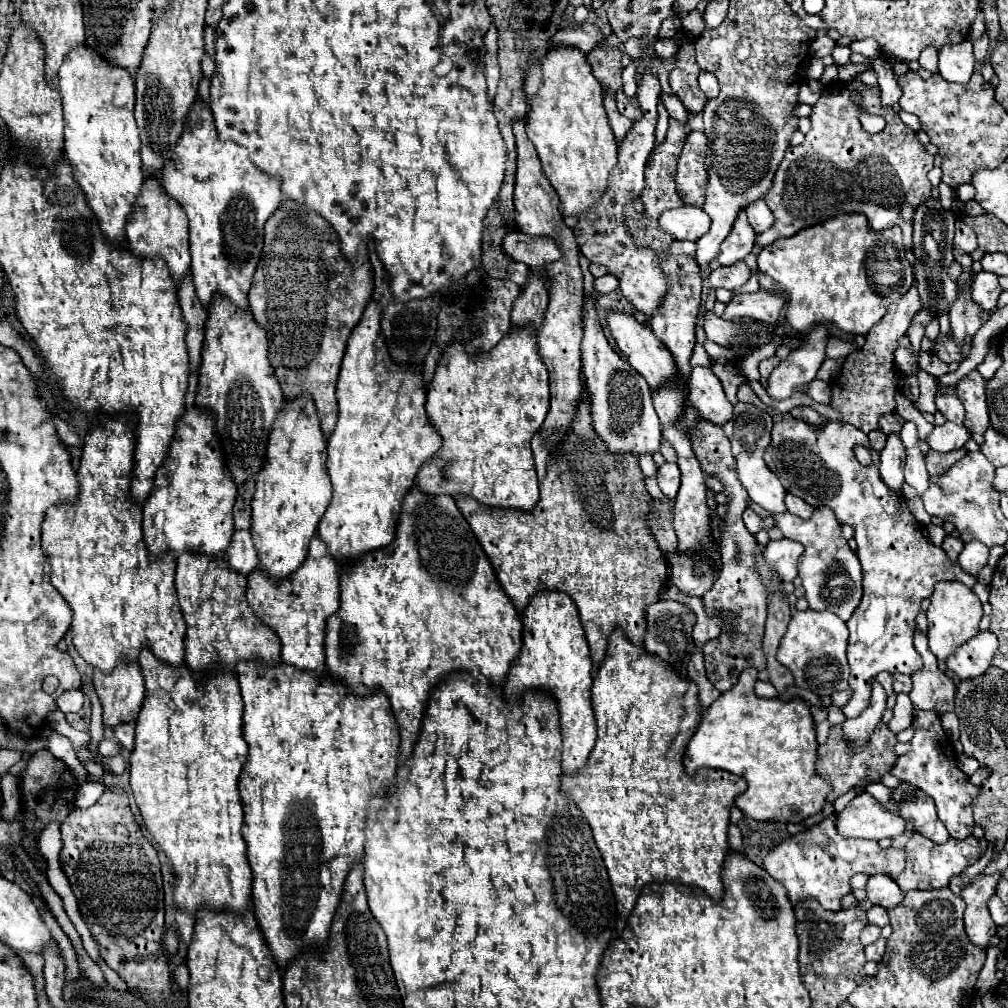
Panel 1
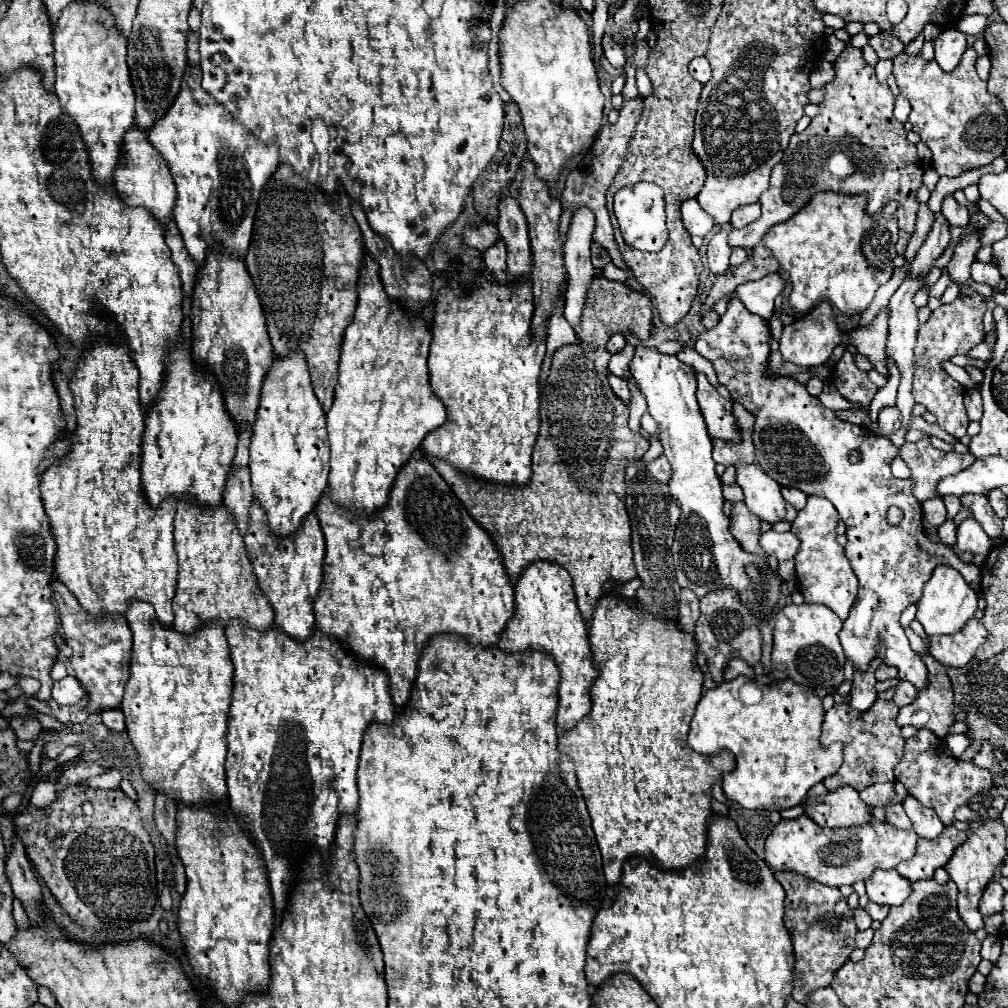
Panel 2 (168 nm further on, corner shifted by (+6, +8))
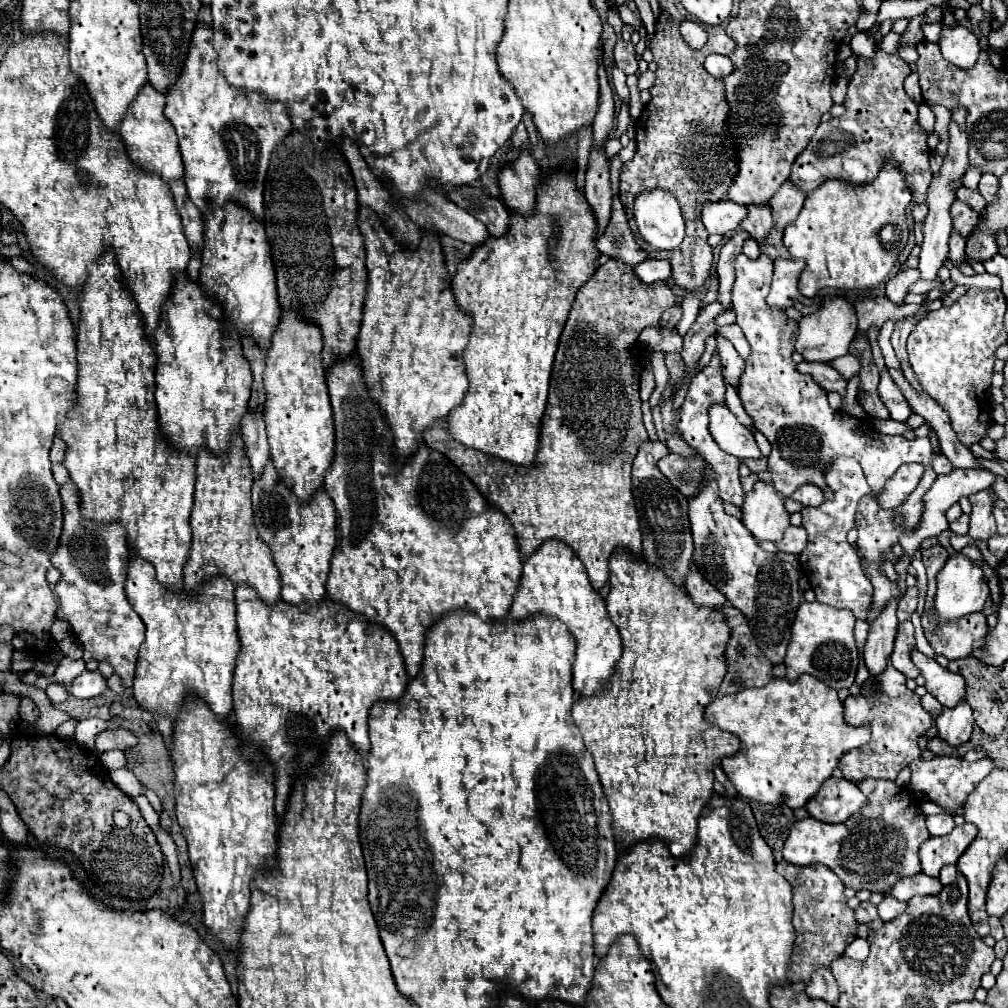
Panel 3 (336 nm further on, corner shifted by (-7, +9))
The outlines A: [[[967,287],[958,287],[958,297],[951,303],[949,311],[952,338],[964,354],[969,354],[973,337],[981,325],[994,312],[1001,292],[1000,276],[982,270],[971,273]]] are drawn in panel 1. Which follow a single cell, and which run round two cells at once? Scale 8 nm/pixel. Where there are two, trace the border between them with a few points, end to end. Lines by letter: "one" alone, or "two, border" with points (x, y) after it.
A: two, border (975, 274), (971, 284), (971, 298), (986, 311), (990, 312)

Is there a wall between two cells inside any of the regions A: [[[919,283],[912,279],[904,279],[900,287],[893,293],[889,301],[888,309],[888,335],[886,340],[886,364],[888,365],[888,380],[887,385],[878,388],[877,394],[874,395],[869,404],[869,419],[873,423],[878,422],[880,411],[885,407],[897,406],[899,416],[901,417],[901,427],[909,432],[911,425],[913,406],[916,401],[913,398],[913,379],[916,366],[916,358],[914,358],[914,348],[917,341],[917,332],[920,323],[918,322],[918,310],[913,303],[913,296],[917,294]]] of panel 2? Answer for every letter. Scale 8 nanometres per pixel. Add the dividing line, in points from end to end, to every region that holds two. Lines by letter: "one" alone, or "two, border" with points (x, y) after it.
A: two, border (888, 358), (893, 360), (899, 375), (899, 383), (895, 395), (896, 405)

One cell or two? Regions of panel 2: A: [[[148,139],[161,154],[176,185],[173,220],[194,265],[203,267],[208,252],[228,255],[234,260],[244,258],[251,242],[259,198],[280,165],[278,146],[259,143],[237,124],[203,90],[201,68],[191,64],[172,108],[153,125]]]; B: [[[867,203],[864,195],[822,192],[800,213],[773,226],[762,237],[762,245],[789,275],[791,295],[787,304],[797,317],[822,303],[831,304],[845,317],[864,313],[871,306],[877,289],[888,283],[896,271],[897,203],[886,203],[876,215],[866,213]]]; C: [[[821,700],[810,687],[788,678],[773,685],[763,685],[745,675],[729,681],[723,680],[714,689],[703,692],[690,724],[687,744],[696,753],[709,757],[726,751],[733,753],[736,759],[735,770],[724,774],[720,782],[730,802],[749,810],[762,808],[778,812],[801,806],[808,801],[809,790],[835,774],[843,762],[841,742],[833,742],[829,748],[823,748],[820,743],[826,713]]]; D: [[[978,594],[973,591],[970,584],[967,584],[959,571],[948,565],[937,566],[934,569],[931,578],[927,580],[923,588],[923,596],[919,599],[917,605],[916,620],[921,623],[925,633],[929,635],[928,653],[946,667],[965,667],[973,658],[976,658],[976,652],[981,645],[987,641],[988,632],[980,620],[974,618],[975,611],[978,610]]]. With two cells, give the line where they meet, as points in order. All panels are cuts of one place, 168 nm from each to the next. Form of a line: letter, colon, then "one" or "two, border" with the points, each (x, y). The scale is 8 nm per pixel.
A: one
B: one
C: one
D: two, border (973, 618), (955, 632), (933, 635), (930, 638)

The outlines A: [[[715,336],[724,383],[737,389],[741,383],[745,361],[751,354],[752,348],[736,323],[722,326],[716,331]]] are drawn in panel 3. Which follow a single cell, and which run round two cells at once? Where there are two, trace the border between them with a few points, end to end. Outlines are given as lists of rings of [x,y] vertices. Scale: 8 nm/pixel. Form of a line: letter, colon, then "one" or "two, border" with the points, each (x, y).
A: two, border (716, 334), (723, 335), (744, 361)

